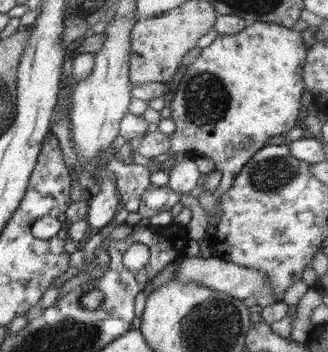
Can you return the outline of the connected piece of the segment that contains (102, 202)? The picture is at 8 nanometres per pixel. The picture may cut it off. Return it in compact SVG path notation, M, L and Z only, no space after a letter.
M111 174L102 175L98 183L101 186L100 192L92 198L90 210L86 217L88 224L93 228L103 228L111 223L120 207L113 176Z

